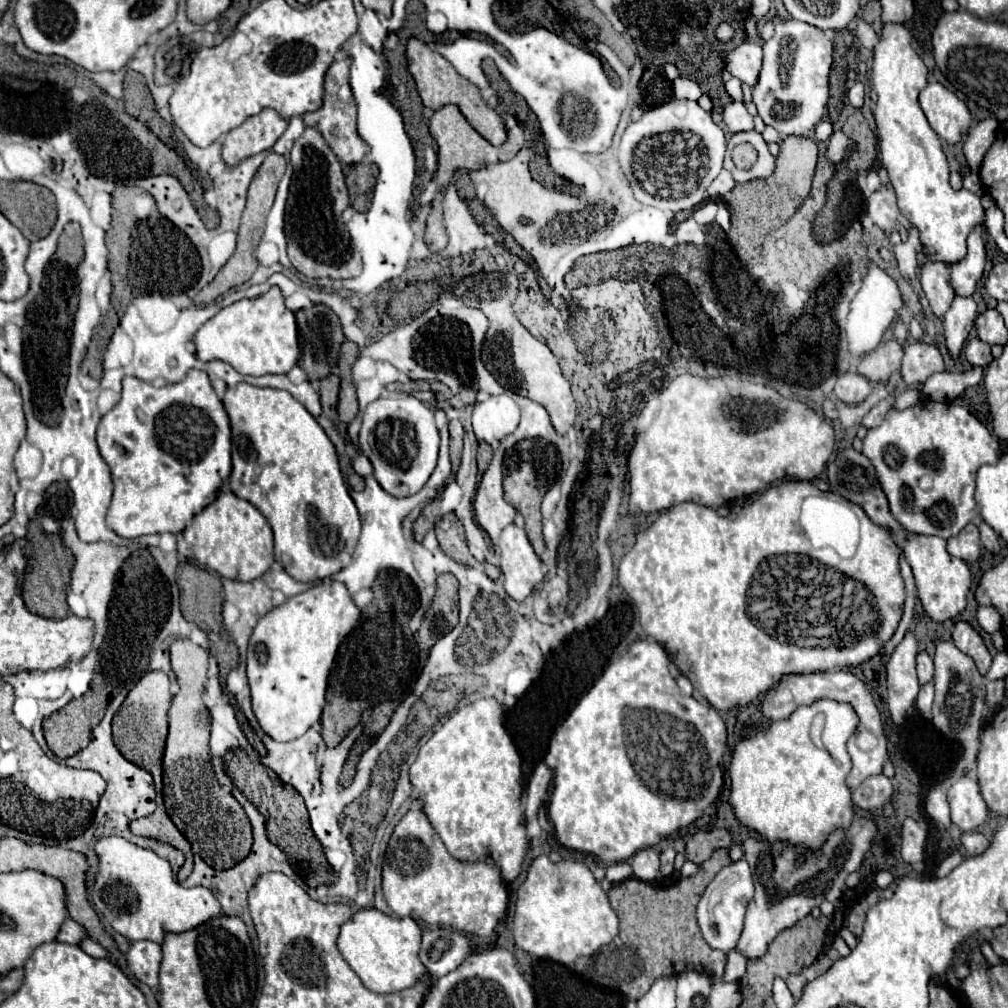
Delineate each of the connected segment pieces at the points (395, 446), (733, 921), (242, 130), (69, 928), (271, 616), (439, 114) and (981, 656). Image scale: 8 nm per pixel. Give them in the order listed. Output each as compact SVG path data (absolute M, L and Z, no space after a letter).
M413 395L395 399L377 399L363 413L361 449L373 463L377 483L393 497L415 495L431 477L437 465L439 431L433 411Z
M745 859L723 867L715 875L715 879L709 883L709 887L705 889L705 893L697 905L697 925L699 925L701 935L707 941L707 945L723 951L725 955L735 949L737 939L741 937L741 931L743 931L743 917L745 917L745 909L747 909L747 903L751 901L751 897L753 897L753 879L751 879L751 871L749 871L749 865L745 863Z
M263 109L259 115L249 117L243 125L231 129L223 141L223 161L231 167L239 161L271 149L285 133L287 121L273 109Z
M65 919L59 927L59 933L57 933L57 941L73 943L73 945L77 945L83 937L85 937L85 929L81 925L77 925L75 921L71 921L71 919Z
M337 573L334 575L312 582L307 591L289 597L279 607L273 607L259 619L251 635L247 677L251 685L253 711L263 731L275 741L297 739L319 721L335 653L361 617L361 611L353 603L345 583L339 583Z
M445 105L445 107L441 107L441 109L437 109L433 113L433 117L429 121L429 131L431 131L433 139L439 145L439 149L437 149L437 173L435 173L435 179L433 179L439 185L439 189L445 187L451 181L451 177L453 177L453 173L457 169L469 169L471 171L471 169L481 169L487 163L497 163L497 161L513 159L519 153L519 149L523 147L523 141L525 141L523 131L517 127L517 129L509 131L507 141L499 149L493 147L487 139L483 139L467 123L467 119L461 115L461 111L455 105Z
M959 621L955 623L955 629L953 629L953 643L963 651L967 653L969 657L973 657L977 669L981 675L985 675L989 671L989 665L991 665L991 655L989 655L989 649L985 645L985 641L981 639L981 635L973 629L973 625L969 625L967 621Z

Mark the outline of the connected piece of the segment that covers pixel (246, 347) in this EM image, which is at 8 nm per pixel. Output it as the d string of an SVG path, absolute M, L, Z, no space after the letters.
M271 287L261 297L241 299L223 307L197 331L193 341L201 361L225 361L241 375L259 377L267 373L289 373L299 359L297 321L293 311L285 307L279 287Z

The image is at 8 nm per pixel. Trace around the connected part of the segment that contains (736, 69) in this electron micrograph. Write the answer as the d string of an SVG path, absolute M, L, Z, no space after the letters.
M745 41L727 55L725 69L733 77L739 77L749 87L755 87L761 71L761 57L763 57L761 45L753 41Z

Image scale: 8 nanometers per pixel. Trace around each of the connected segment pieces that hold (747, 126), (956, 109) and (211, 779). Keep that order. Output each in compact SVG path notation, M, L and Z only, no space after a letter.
M733 101L723 111L723 123L731 133L739 131L751 131L753 129L753 117L747 113L745 103Z
M929 83L919 93L919 105L931 129L947 143L959 143L971 127L969 107L941 83Z
M179 639L171 645L171 667L179 681L179 693L173 697L169 709L169 737L163 757L163 799L165 809L177 829L189 839L193 853L213 869L231 869L243 861L253 845L251 823L237 803L237 799L225 791L211 765L209 755L209 723L211 715L203 703L203 691L209 669L209 651Z

